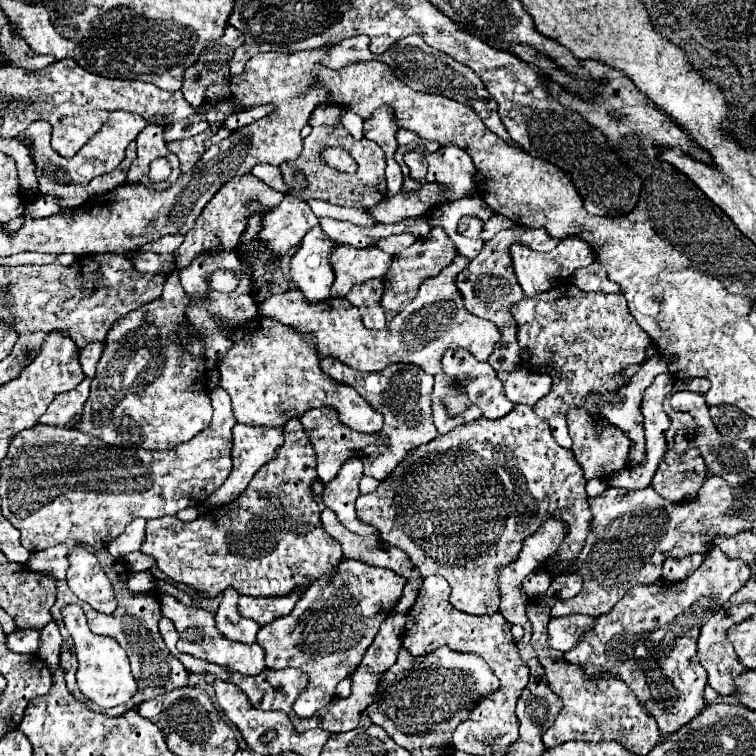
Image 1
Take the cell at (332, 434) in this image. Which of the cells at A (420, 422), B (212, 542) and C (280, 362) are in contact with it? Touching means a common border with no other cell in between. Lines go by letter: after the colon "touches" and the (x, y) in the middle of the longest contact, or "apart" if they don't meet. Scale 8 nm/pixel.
A: touches (376, 442)
B: touches (311, 445)
C: touches (339, 419)

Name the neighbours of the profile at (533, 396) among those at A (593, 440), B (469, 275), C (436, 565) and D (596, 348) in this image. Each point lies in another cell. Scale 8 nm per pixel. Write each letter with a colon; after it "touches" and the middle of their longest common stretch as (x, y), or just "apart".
A: apart
B: touches (508, 371)
C: touches (524, 404)
D: touches (540, 373)

